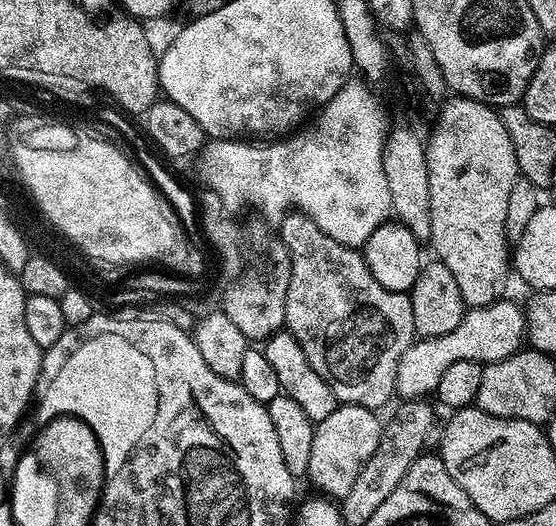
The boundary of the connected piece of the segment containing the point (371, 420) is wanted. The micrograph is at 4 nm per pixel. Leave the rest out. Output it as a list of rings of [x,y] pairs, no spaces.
[[[344,403],[333,409],[325,421],[315,424],[313,433],[313,450],[309,456],[309,469],[306,478],[316,487],[316,492],[341,501],[353,489],[353,481],[357,481],[357,473],[362,469],[363,462],[373,453],[379,444],[383,432],[383,423],[376,412],[370,407]]]

